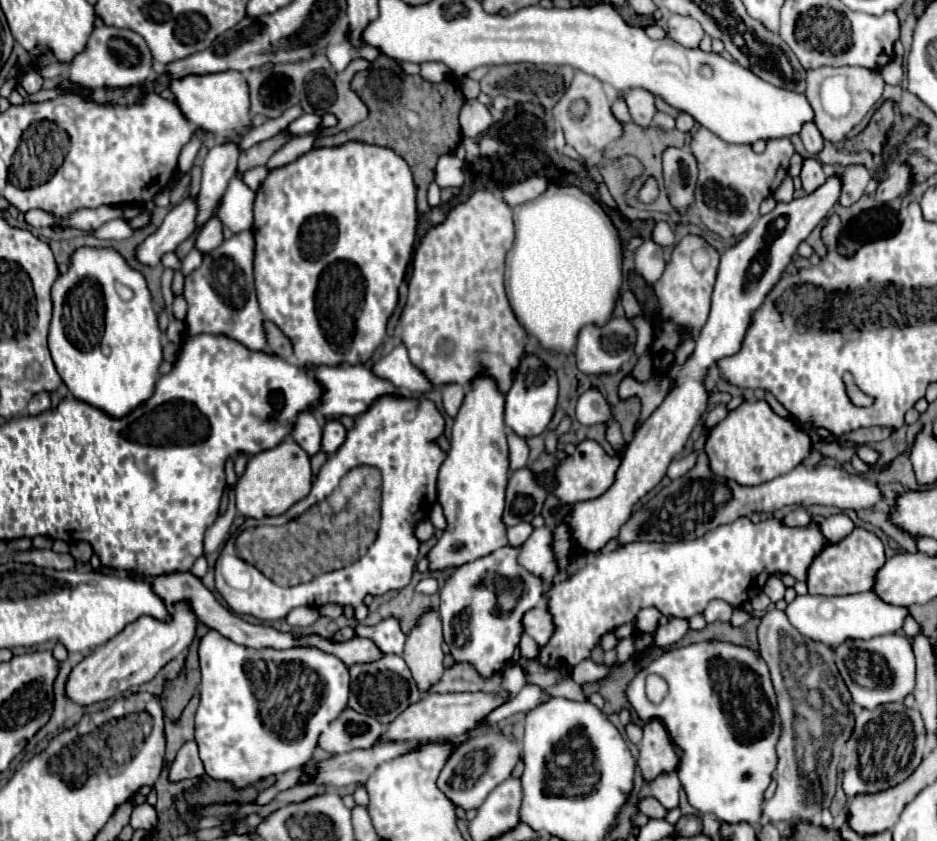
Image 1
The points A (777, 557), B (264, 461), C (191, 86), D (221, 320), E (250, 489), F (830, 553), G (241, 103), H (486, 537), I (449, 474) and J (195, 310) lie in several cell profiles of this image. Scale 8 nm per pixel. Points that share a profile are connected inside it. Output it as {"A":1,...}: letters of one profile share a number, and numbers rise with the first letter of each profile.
{"A":1,"B":2,"C":3,"D":4,"E":2,"F":5,"G":3,"H":6,"I":6,"J":4}

